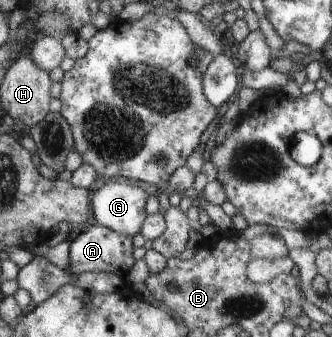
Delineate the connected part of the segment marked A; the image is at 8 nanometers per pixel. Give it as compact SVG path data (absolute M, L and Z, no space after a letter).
M91 225L90 228L80 231L77 237L70 241L69 265L64 272L72 272L72 274L87 272L114 273L120 278L126 279L136 263L133 255L133 237L118 234L118 232L114 232L110 228L104 228L104 226Z

